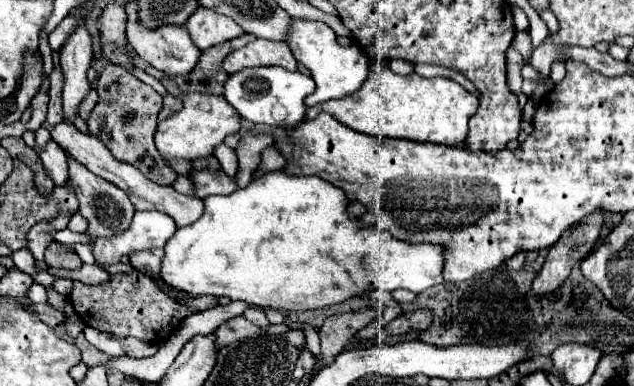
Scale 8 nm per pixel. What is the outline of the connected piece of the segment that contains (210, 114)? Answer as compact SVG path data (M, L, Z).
M162 79L162 85L176 97L184 101L182 113L186 115L172 115L164 123L158 125L156 129L156 147L162 153L162 157L186 157L190 161L198 157L208 157L212 155L214 147L218 147L228 135L234 135L242 129L242 117L234 107L226 103L224 97L220 95L208 95L208 93L182 93L180 87L176 87L176 81L172 79Z

